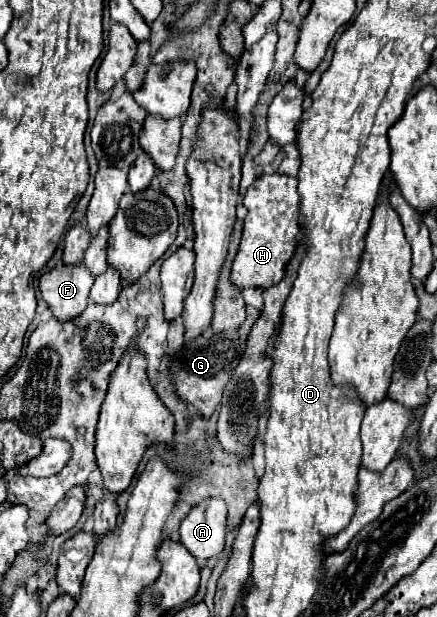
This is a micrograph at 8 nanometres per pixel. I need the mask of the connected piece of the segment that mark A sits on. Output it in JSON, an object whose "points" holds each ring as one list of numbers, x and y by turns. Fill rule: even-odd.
{"points":[[204,499,180,523,180,543,196,557,210,559,224,551,226,505,222,499]]}

